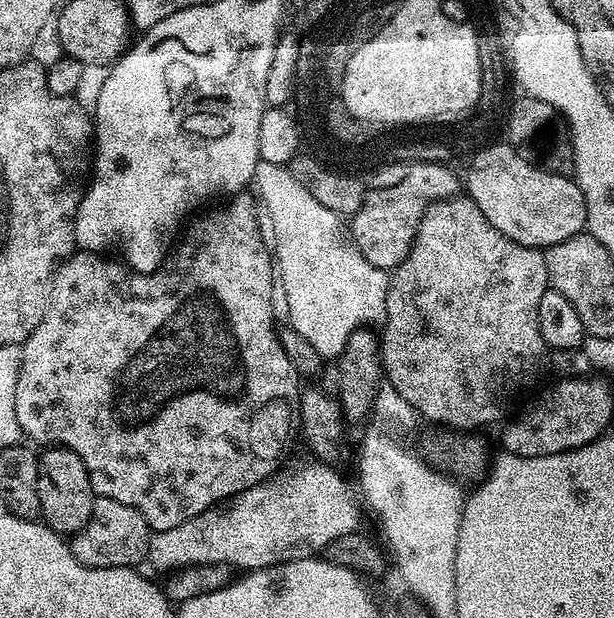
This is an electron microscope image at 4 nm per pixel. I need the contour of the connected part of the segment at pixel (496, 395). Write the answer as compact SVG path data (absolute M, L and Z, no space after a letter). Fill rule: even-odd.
M455 195L428 207L408 255L398 264L397 269L389 274L389 278L386 315L380 329L382 372L388 384L396 391L400 391L400 395L413 407L419 418L427 417L428 420L438 424L435 426L449 427L454 431L478 431L481 425L490 425L498 420L501 422L511 412L510 404L521 393L531 392L529 389L537 383L538 376L542 373L542 364L546 361L546 353L548 354L548 346L540 335L538 322L540 295L544 295L548 287L545 252L508 240L503 233L496 231L496 227L492 227L492 223L488 223L484 211L476 207L473 199L468 195Z

